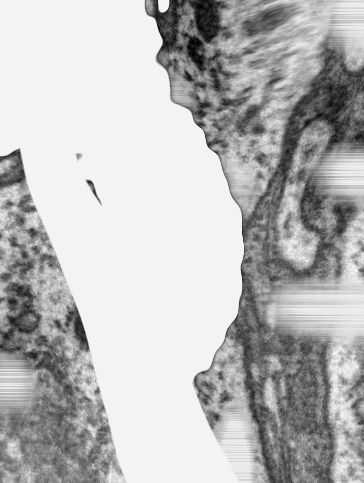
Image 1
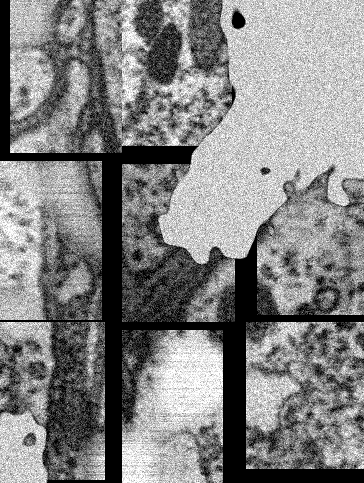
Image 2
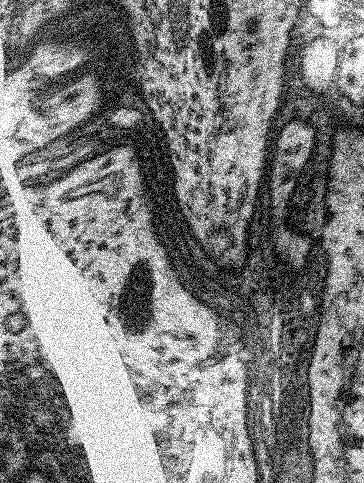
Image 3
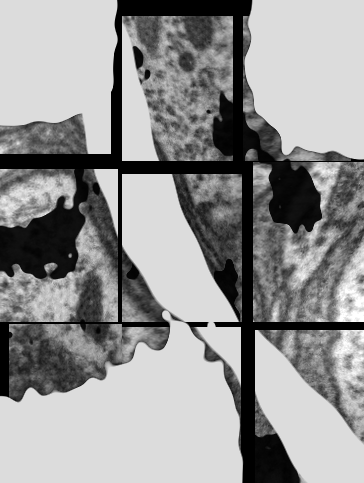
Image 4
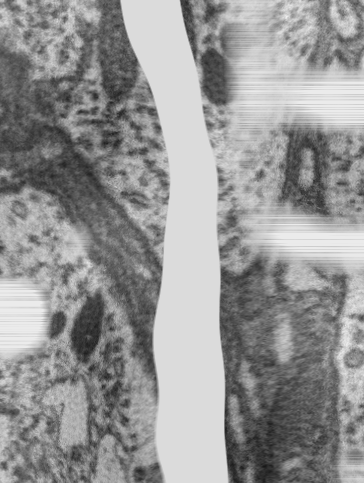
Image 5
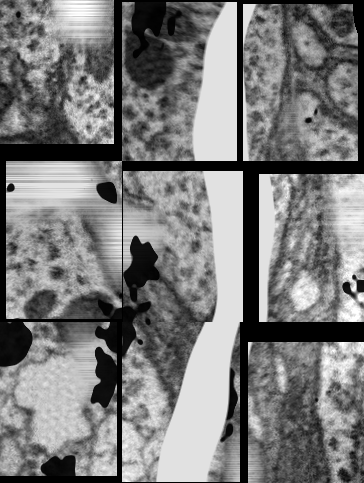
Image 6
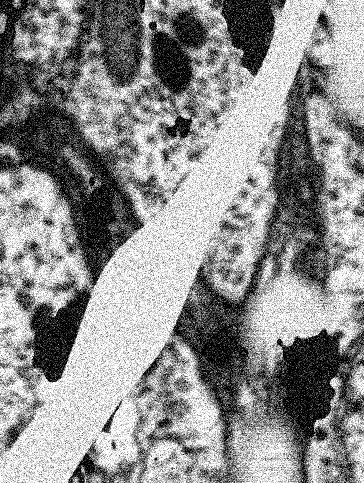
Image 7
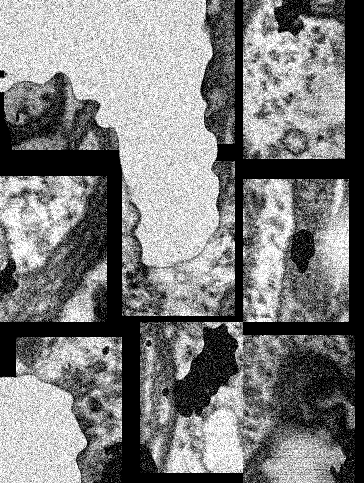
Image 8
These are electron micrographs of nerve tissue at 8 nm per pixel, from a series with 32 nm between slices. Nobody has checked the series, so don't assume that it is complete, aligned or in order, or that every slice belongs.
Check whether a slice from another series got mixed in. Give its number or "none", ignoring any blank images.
none

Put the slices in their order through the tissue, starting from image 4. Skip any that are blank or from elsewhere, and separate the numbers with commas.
4, 1, 3, 8, 2, 5, 7, 6

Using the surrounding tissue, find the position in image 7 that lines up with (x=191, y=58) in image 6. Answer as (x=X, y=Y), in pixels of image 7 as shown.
(x=204, y=64)

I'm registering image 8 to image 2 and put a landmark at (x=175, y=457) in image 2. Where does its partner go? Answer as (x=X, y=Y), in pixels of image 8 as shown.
(x=218, y=431)

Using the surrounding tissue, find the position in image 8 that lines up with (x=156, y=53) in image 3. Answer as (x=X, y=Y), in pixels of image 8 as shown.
(x=243, y=399)

